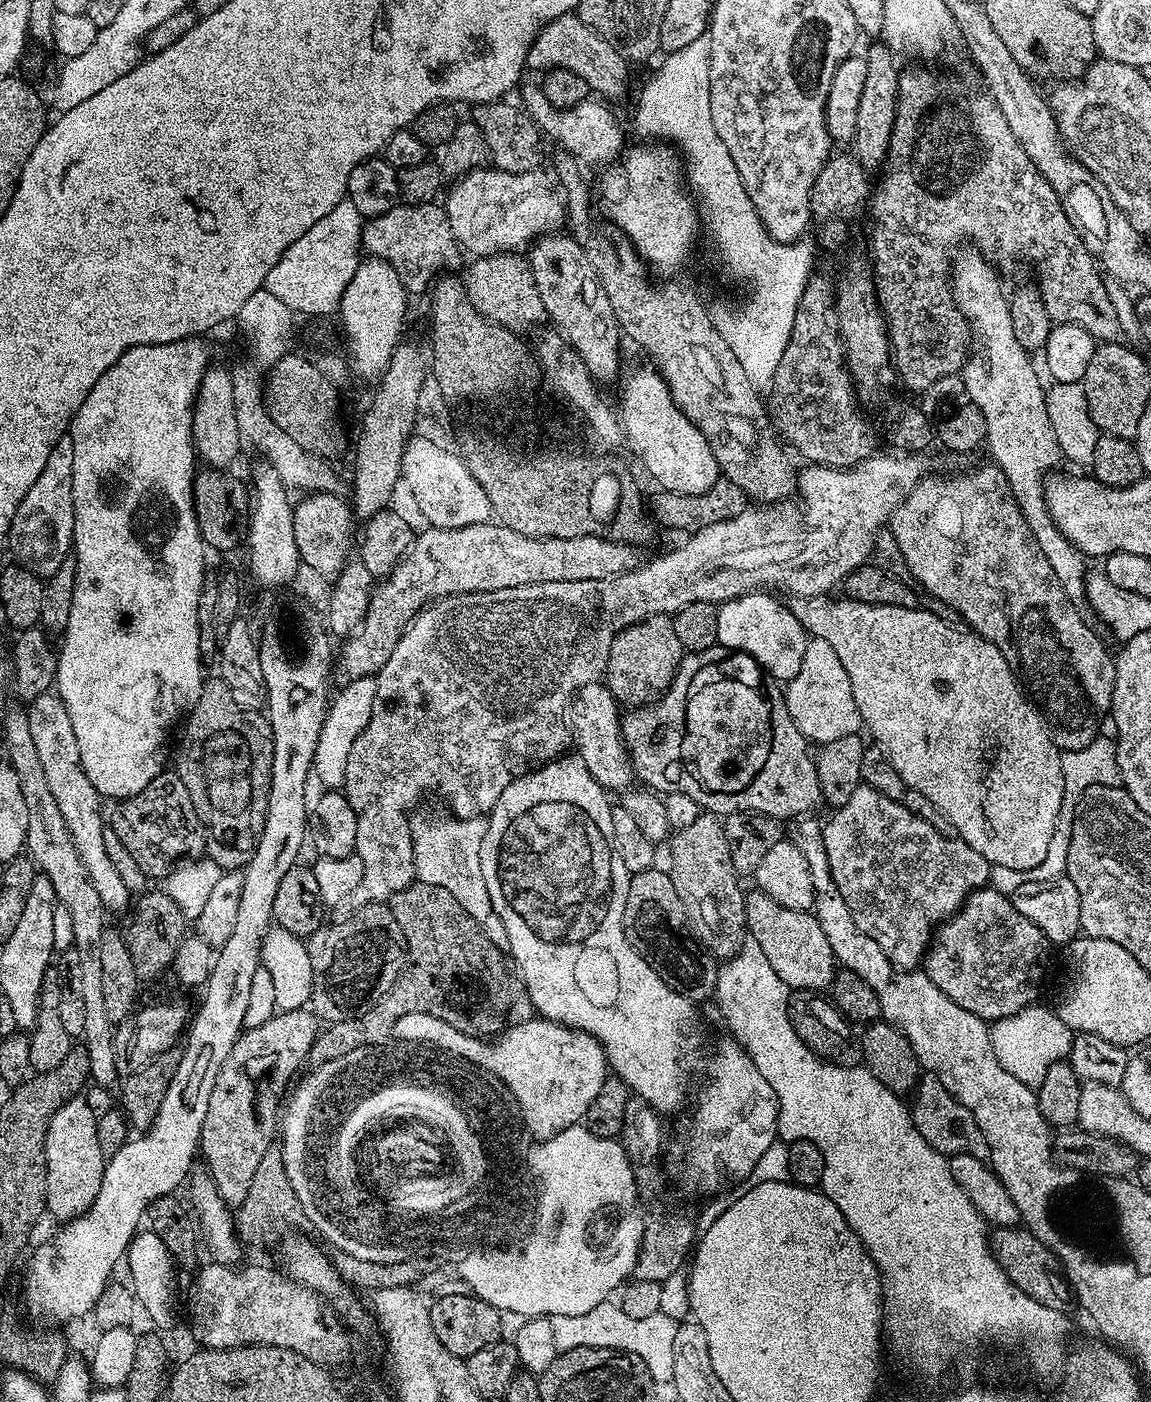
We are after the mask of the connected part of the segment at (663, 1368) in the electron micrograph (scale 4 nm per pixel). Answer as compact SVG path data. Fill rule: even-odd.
M605 1302L594 1306L594 1310L586 1310L586 1314L562 1314L551 1317L554 1326L554 1342L560 1352L569 1352L575 1348L617 1348L619 1352L629 1352L642 1358L653 1380L657 1385L664 1386L664 1383L667 1385L671 1381L674 1374L674 1338L678 1327L677 1321L674 1322L664 1315L659 1311L650 1318L630 1318L630 1314L621 1310L619 1303Z

